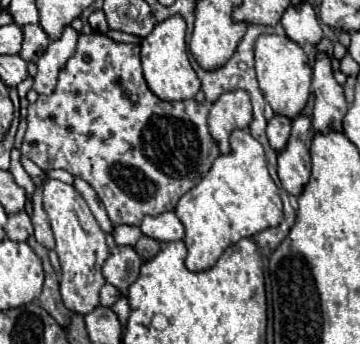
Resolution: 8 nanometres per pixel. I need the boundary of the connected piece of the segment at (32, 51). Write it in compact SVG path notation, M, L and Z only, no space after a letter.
M26 24L22 32L24 32L24 42L22 42L20 56L26 62L36 62L38 56L42 56L42 52L46 50L46 44L50 42L50 38L46 36L40 24Z

